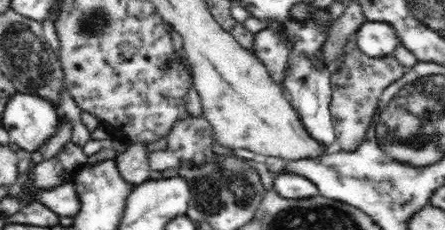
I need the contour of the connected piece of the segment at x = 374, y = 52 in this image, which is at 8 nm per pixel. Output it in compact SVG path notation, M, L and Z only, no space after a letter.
M374 21L362 24L352 38L362 53L374 58L390 56L401 44L390 24Z

